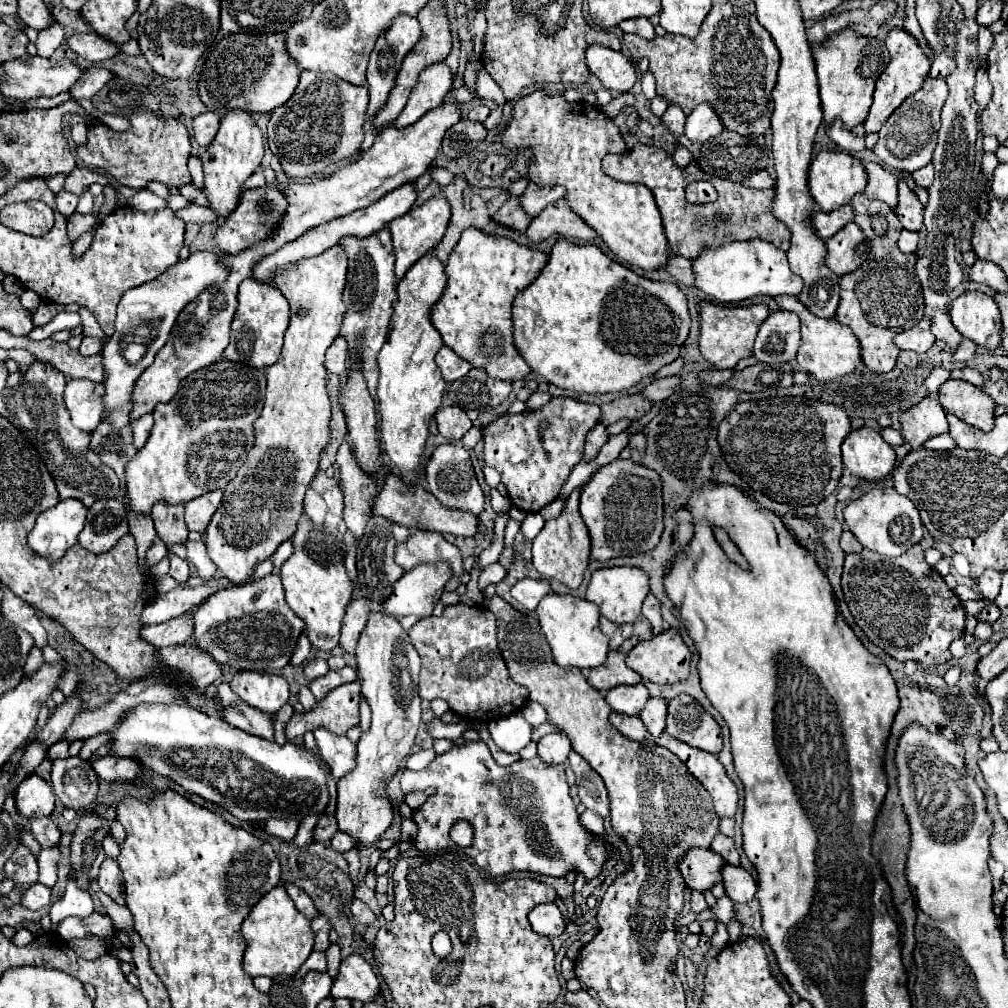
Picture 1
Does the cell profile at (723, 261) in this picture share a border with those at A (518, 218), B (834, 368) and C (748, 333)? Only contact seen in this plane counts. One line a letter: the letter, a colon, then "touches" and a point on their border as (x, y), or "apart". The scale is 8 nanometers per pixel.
A: apart
B: touches (786, 294)
C: touches (721, 303)

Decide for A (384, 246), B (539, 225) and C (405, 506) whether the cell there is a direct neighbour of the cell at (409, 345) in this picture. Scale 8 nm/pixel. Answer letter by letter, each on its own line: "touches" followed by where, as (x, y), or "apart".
A: touches (386, 338)
B: apart
C: touches (406, 483)

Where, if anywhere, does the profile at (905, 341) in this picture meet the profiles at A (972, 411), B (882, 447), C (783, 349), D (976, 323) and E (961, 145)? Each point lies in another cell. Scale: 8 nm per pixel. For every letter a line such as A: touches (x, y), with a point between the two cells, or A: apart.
A: apart
B: apart
C: apart
D: apart
E: touches (931, 327)

